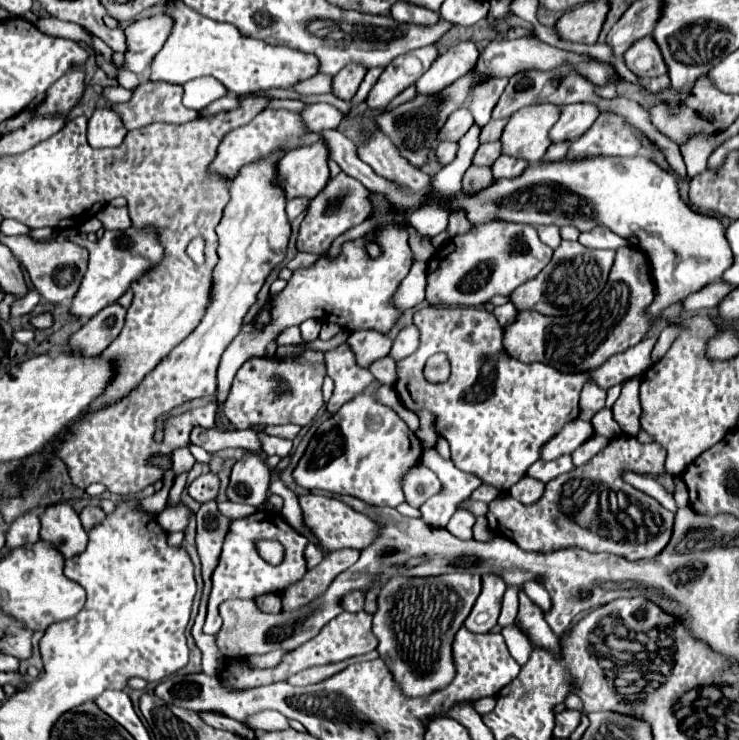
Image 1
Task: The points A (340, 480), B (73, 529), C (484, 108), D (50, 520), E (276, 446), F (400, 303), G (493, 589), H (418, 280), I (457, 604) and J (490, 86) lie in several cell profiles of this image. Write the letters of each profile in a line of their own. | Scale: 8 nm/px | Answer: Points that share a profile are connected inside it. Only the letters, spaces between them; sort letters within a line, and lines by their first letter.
A
B D
C J
E
F H
G
I

